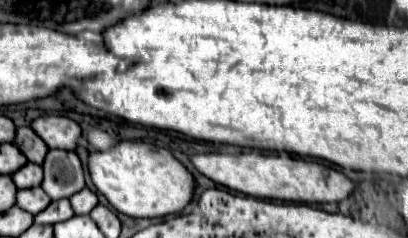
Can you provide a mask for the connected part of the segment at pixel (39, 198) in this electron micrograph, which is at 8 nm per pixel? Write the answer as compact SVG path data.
M40 186L28 188L28 190L18 190L18 194L16 194L16 206L30 214L42 212L48 204L50 204L50 198L46 196L46 192L42 192Z

